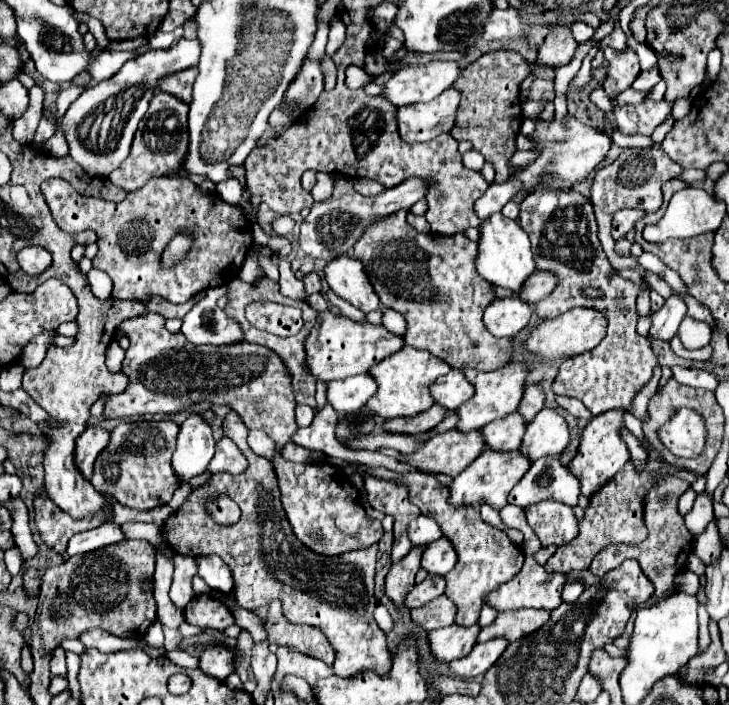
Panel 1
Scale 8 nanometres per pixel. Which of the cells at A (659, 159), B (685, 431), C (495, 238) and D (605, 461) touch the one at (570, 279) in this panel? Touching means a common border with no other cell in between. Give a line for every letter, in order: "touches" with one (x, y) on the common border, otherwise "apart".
A: touches (599, 238)
B: apart
C: touches (530, 244)
D: touches (610, 409)

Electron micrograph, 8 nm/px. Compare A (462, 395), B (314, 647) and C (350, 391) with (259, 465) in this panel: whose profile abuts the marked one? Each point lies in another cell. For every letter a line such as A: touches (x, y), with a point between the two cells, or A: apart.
A: apart
B: touches (306, 624)
C: apart

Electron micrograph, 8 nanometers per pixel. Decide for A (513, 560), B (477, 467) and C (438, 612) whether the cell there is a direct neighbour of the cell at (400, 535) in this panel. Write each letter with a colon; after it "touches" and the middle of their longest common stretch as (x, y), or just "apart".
A: touches (407, 490)
B: apart
C: apart

